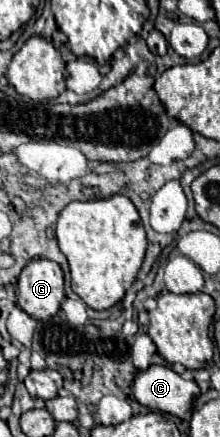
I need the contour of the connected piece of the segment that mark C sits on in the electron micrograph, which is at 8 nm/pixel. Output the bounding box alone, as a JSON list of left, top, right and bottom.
[131,365,199,421]

